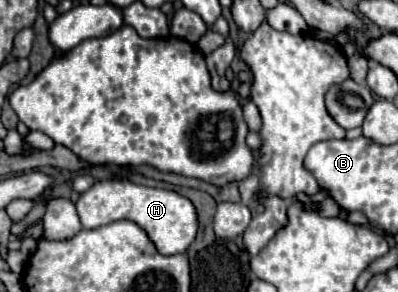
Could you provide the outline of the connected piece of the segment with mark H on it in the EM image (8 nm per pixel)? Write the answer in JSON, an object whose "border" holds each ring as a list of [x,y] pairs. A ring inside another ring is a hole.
{"border":[[[101,180],[95,182],[87,192],[83,192],[77,200],[77,214],[85,230],[93,230],[117,220],[131,220],[145,230],[149,240],[155,244],[157,252],[163,256],[183,254],[197,234],[197,210],[193,202],[173,190],[149,188],[133,182],[115,182]]]}

